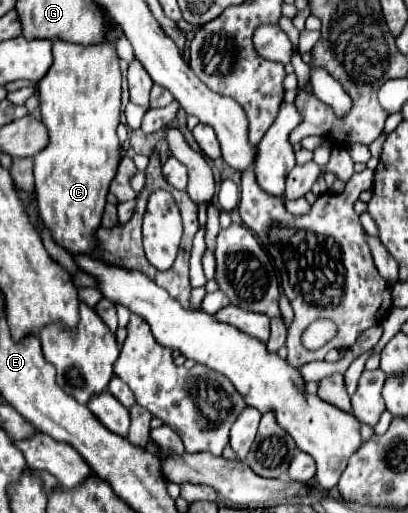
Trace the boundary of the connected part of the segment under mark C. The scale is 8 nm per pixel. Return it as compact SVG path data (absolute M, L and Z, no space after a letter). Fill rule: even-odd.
M62 39L52 43L54 63L44 79L38 81L38 99L42 123L48 129L48 145L34 157L34 177L36 177L36 199L44 223L52 231L54 241L66 251L80 255L92 253L96 247L94 231L100 227L102 211L106 205L106 193L118 169L120 141L116 129L120 125L120 65L116 55L116 45L104 41L100 45L76 45Z

